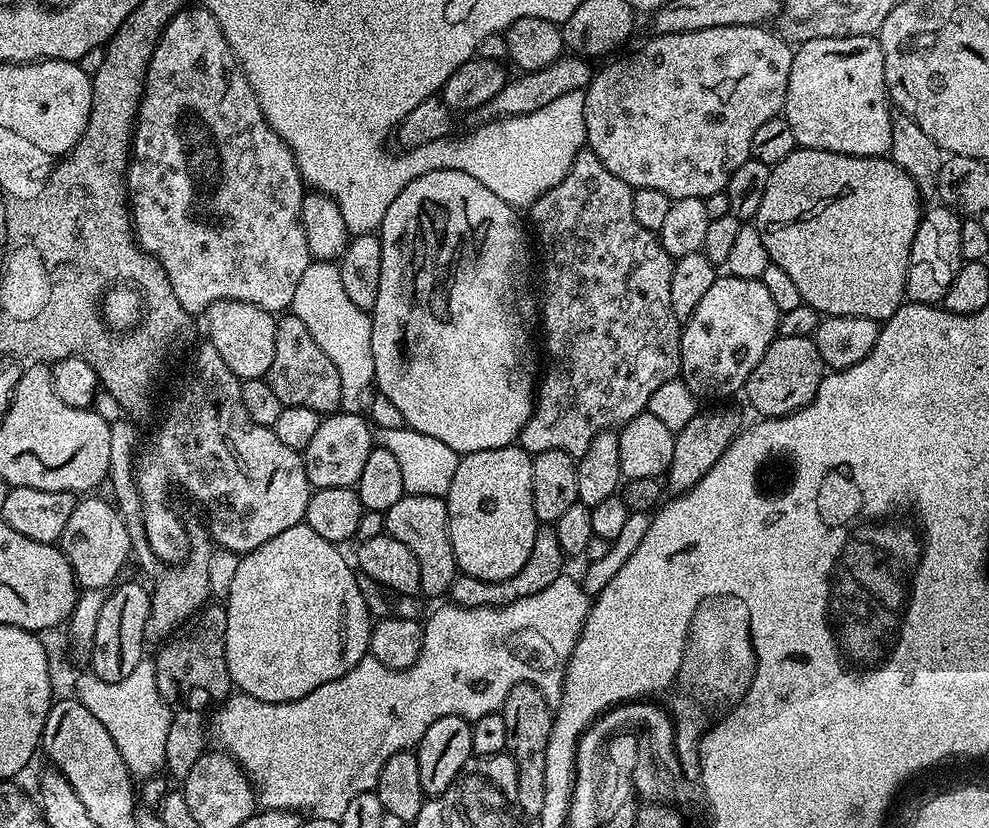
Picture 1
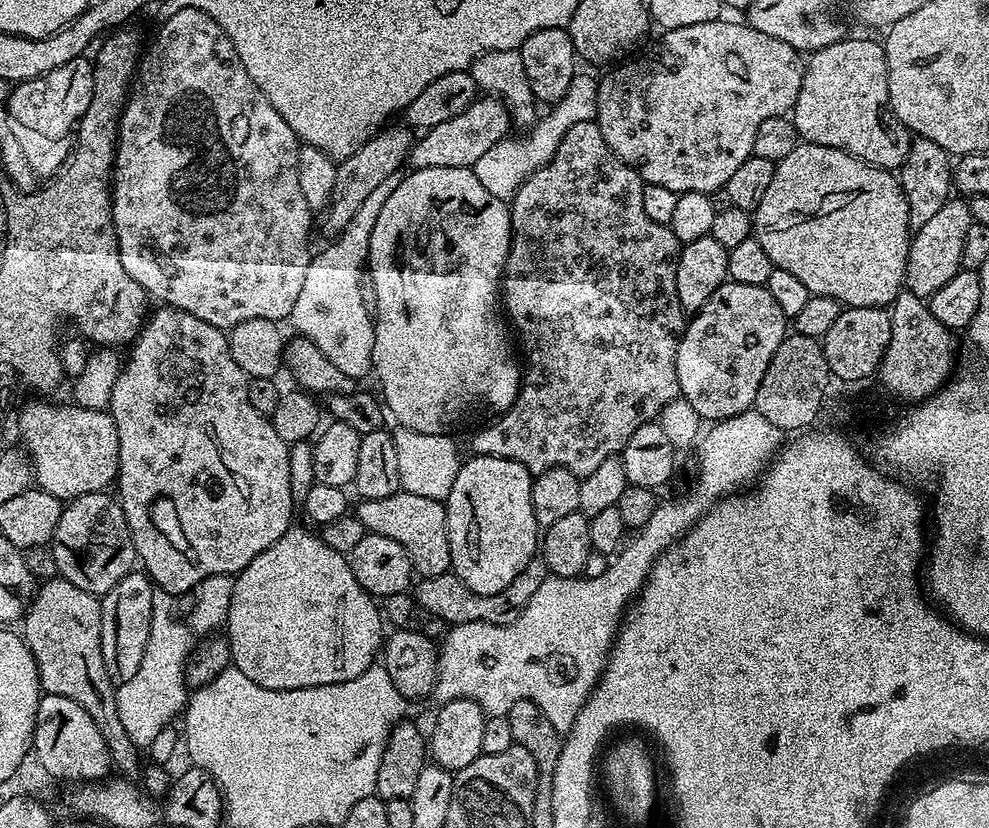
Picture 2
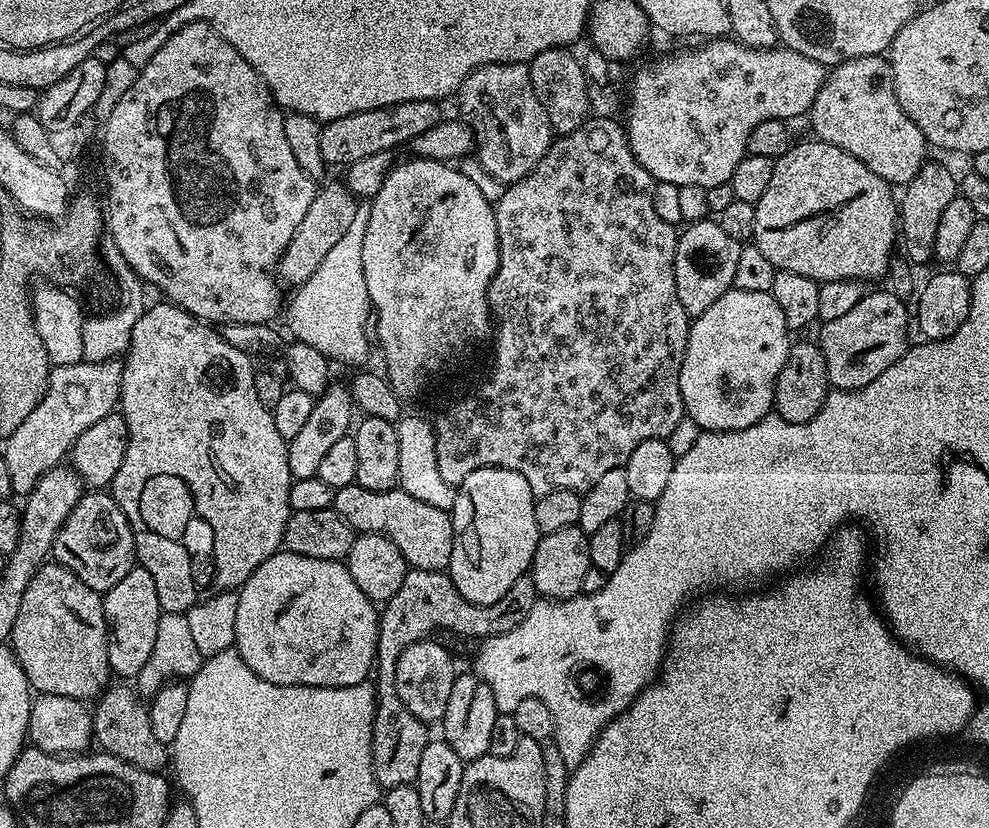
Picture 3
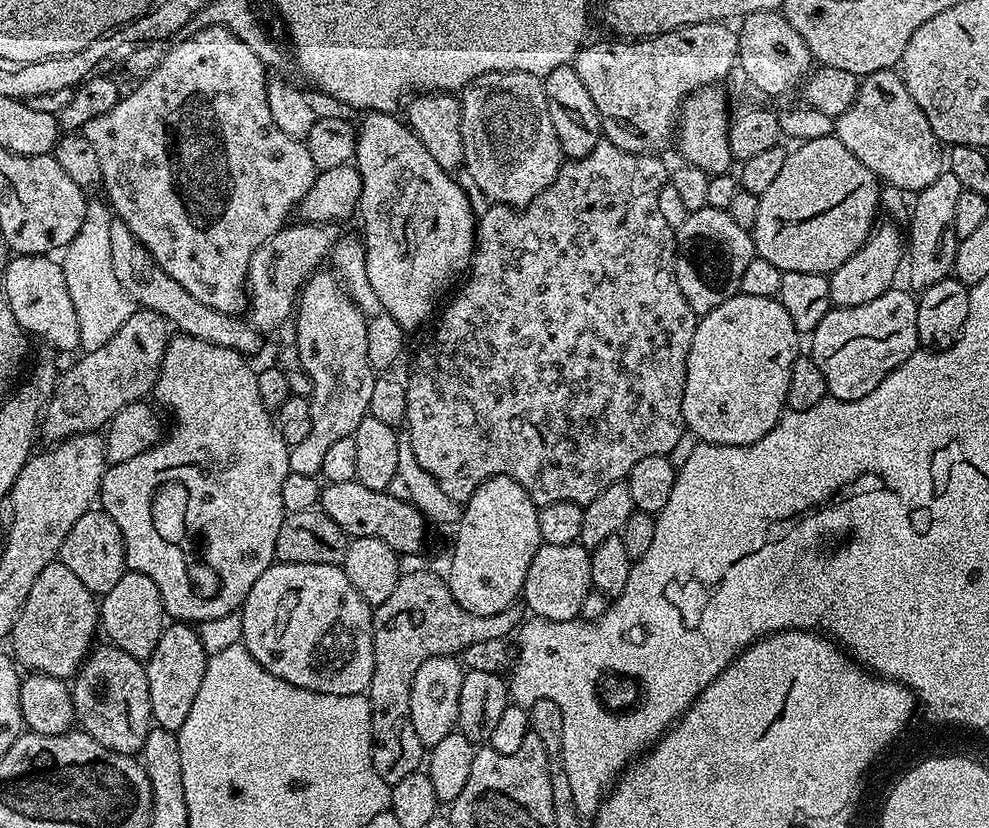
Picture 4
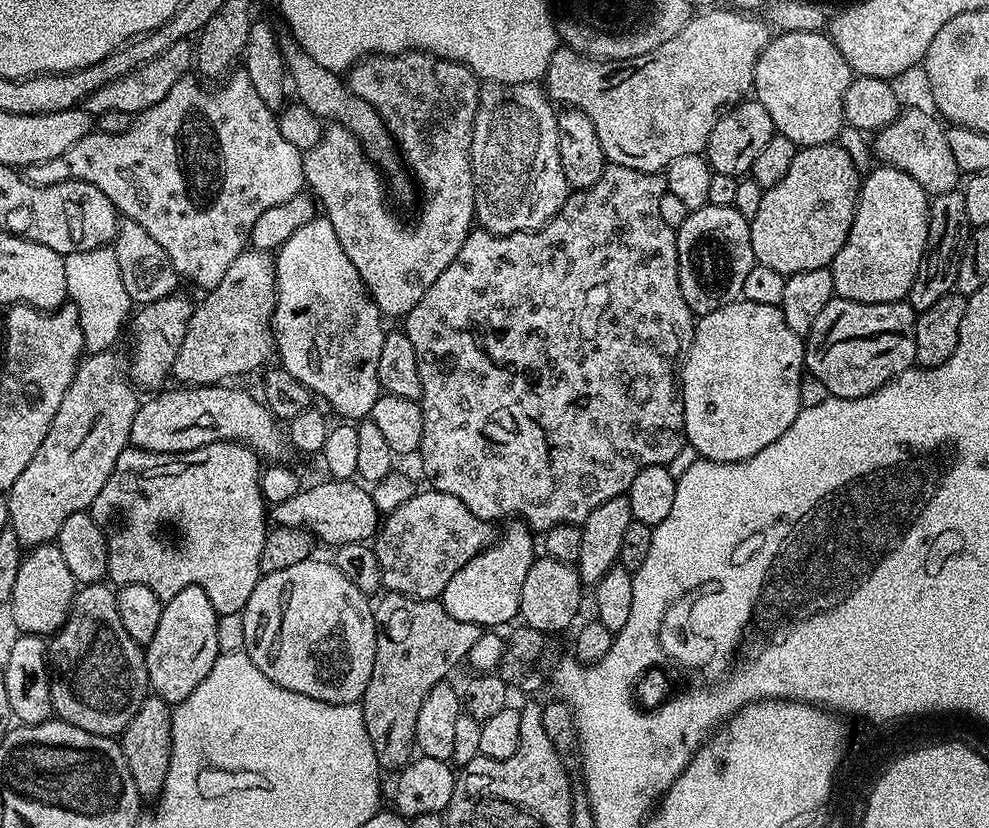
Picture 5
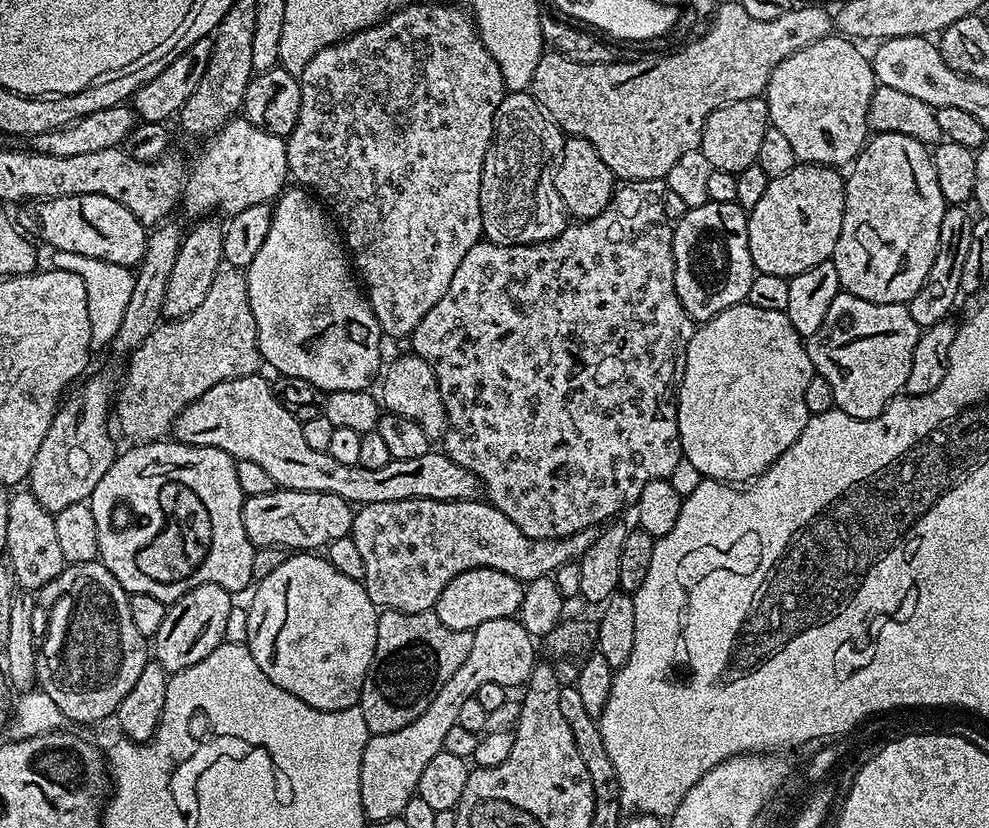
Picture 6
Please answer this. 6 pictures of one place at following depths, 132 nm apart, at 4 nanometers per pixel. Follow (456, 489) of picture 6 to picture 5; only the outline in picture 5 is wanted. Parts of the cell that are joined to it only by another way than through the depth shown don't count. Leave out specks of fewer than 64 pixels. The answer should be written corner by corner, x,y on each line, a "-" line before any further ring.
223,383
218,384
205,384
203,386
175,386
176,388
169,387
167,390
157,391
148,401
141,403
136,409
134,414
134,424
130,426
130,434
128,439
131,447
140,448
144,452
189,452
190,450
198,450
202,446
210,446
214,442
222,442
223,440
237,440
239,444
246,445
247,448
253,448
257,454
261,457
267,458
267,456
276,456
272,458
280,458
284,452
284,444
286,448
286,436
282,431
281,425
278,423
275,416
272,415
268,405
264,403
263,399
251,396
248,392
243,392
240,388
228,388
232,386
225,386

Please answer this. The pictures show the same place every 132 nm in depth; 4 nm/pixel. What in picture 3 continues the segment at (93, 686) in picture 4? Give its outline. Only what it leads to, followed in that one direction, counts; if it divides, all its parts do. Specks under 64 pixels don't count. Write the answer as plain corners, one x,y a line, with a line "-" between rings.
116,683
100,693
91,709
92,734
95,743
108,755
118,756
128,764
133,764
135,768
157,774
163,773
165,771
163,768
169,767
170,752
154,734
150,724
149,705
145,703
139,691
131,683

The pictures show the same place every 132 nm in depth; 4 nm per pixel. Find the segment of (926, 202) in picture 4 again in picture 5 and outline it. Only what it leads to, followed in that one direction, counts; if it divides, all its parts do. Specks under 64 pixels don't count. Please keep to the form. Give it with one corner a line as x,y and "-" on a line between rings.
957,190
931,197
928,205
928,249
924,252
924,261
914,278
914,286
910,286
906,297
908,304
916,313
930,310
930,306
934,306
938,298
946,298
946,294
954,291
958,266
969,235
970,225
966,218
963,191

